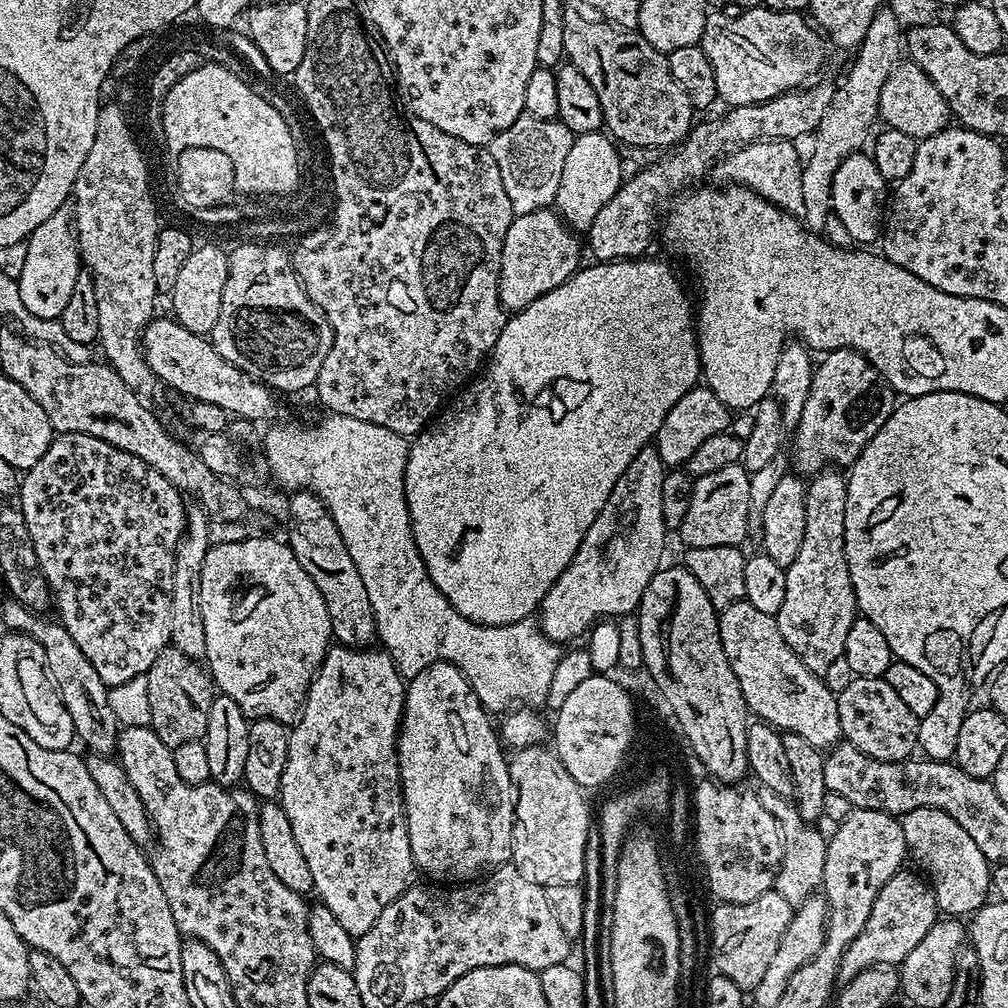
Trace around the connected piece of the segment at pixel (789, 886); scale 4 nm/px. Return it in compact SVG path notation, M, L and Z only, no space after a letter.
M758 786L755 793L761 805L778 822L780 837L783 840L783 858L780 860L779 870L776 872L774 890L795 906L802 903L806 897L813 895L819 885L818 872L824 868L827 839L825 835L822 836L817 831L817 827L807 824L802 819L797 812L795 803L789 797L777 794L769 787L762 786Z

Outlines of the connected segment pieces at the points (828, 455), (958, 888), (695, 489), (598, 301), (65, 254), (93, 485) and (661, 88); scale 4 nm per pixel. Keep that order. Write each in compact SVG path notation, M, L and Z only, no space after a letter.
M839 348L821 360L824 361L815 365L809 396L801 420L794 427L796 437L790 451L795 471L804 478L811 478L833 466L852 465L898 403L897 393L861 352Z
M919 807L901 817L909 857L926 872L941 913L956 918L973 915L987 903L991 891L991 869L982 850L950 814L936 807Z
M731 464L723 470L713 470L711 474L702 474L692 481L690 506L686 509L686 518L682 518L682 526L678 536L685 549L705 548L706 546L730 546L735 548L749 539L748 519L750 518L750 474L743 464Z
M648 259L589 263L589 268L581 267L570 279L562 282L562 286L550 290L550 294L530 302L530 306L521 312L509 315L483 371L471 383L459 389L455 399L411 441L404 485L414 542L418 546L418 554L424 556L424 565L434 586L438 586L438 590L446 594L450 606L454 606L458 614L470 618L470 622L506 626L529 619L539 609L550 586L558 582L562 570L566 570L574 554L578 554L578 546L582 546L582 538L586 538L586 530L590 530L602 506L606 506L614 490L614 482L618 482L626 466L634 462L634 454L655 441L658 426L662 426L662 418L670 414L674 402L678 402L678 398L691 388L697 387L701 379L700 351L693 331L694 304L688 301L679 278L672 273L666 261Z
M65 206L54 210L42 226L31 232L23 248L24 261L18 275L22 306L43 320L59 320L62 310L66 310L66 302L70 302L70 294L74 294L74 282L78 282L78 274L82 270L73 209Z
M62 432L53 439L51 446L38 458L33 468L23 473L20 482L20 497L22 498L22 514L26 518L26 530L30 530L30 542L34 542L34 554L38 554L39 570L46 578L52 591L54 612L59 623L78 642L78 650L90 658L90 666L98 670L98 678L109 688L122 686L122 682L130 682L130 678L138 678L147 674L150 666L154 666L154 658L163 648L169 647L170 634L170 602L174 590L174 562L176 561L176 547L184 537L184 530L188 526L185 497L172 485L165 476L158 474L154 466L142 462L134 454L126 450L118 450L118 446L110 446L110 442L102 442L102 438L94 438L90 434L77 432Z
M565 11L564 55L567 63L582 70L582 78L594 86L594 94L598 94L598 102L602 102L603 127L610 133L611 139L621 145L657 150L668 150L679 144L694 127L694 109L690 98L686 98L686 90L674 82L667 55L650 46L650 42L646 42L639 31L621 28L600 18L592 19L596 20L583 20L576 12Z

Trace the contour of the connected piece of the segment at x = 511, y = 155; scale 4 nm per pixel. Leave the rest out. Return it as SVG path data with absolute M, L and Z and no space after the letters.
M527 114L519 116L506 130L502 130L490 145L494 162L498 162L498 174L502 174L502 186L506 186L506 198L510 198L513 216L530 214L534 210L552 208L558 194L558 181L562 179L562 165L570 154L574 134L559 119L543 120Z

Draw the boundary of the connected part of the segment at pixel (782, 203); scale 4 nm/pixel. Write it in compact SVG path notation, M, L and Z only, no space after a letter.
M756 140L752 145L735 149L730 155L730 166L723 168L720 176L724 182L747 187L778 205L786 213L802 218L806 212L802 191L803 159L793 141L790 140Z

